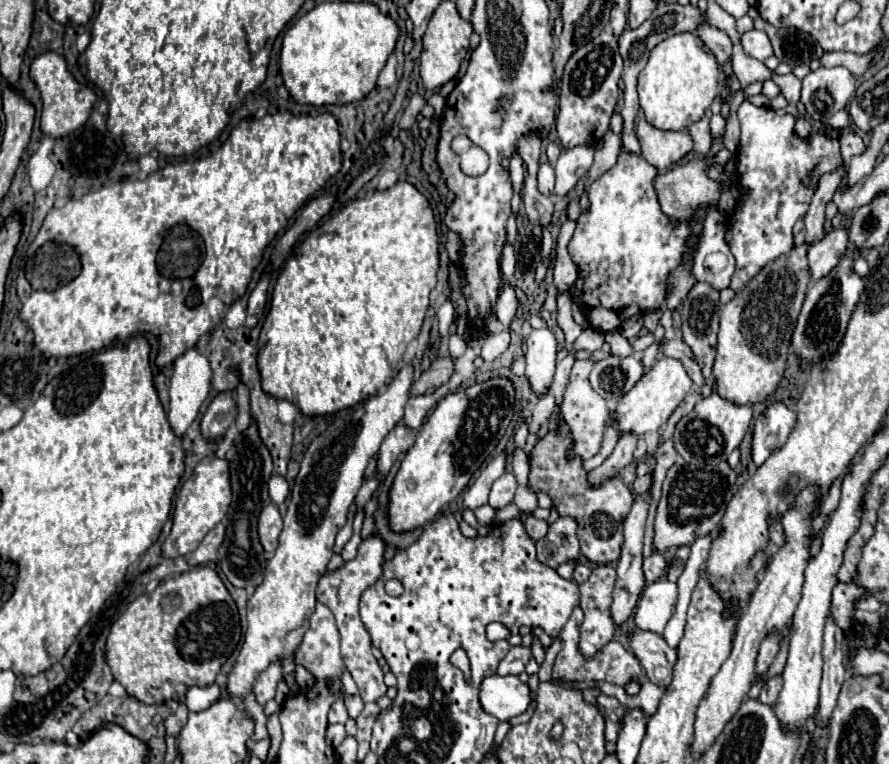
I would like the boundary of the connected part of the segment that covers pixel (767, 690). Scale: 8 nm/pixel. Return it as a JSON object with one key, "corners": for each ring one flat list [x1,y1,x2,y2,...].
{"corners":[[780,675,770,677,770,679,762,685,762,691,760,691,760,697,758,697,758,699,760,699,762,703,774,705,776,699,778,699,778,695,780,695,780,689,782,689,782,677,780,677]]}

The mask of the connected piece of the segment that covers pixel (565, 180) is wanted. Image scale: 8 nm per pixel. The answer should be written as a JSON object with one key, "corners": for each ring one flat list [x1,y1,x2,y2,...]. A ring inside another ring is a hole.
{"corners":[[578,145,560,153,556,161,556,195,566,195,576,187,580,177,588,173,594,153,592,145]]}

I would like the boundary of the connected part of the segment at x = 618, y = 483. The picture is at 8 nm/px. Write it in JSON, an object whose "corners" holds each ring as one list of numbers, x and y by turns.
{"corners":[[564,425,560,431,548,431,538,439,532,461,530,461,530,489,544,491,552,497,554,507,560,515,570,515,578,521,578,539,582,555,592,563,614,563,620,559,620,549,624,543,622,525,632,509,634,497,630,487,620,479,610,479,602,487,592,489,586,481,586,471,582,469,580,459,568,459,566,449,570,447,570,433]]}

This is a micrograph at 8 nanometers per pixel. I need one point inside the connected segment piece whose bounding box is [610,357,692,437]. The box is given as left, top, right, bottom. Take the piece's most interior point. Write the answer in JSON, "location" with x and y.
{"location":[645,408]}

